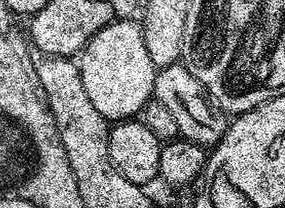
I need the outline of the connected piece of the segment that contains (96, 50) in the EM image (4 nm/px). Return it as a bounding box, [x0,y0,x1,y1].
[78,18,157,122]

